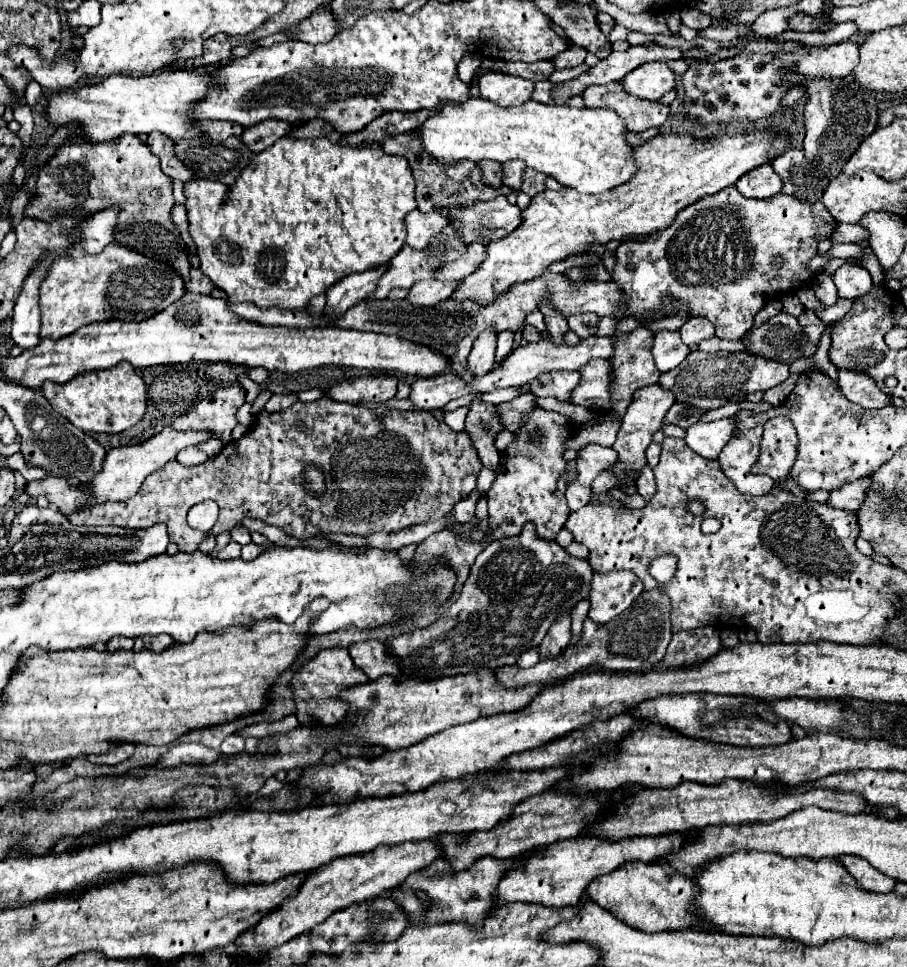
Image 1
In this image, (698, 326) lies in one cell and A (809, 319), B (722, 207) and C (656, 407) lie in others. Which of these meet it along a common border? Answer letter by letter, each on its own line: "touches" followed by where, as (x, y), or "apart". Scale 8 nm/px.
A: apart
B: touches (707, 319)
C: apart

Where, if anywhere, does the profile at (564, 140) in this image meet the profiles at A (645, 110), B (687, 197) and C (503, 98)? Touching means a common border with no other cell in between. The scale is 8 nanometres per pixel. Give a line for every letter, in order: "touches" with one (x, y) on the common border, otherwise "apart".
A: touches (610, 110)
B: touches (611, 188)
C: touches (500, 105)

